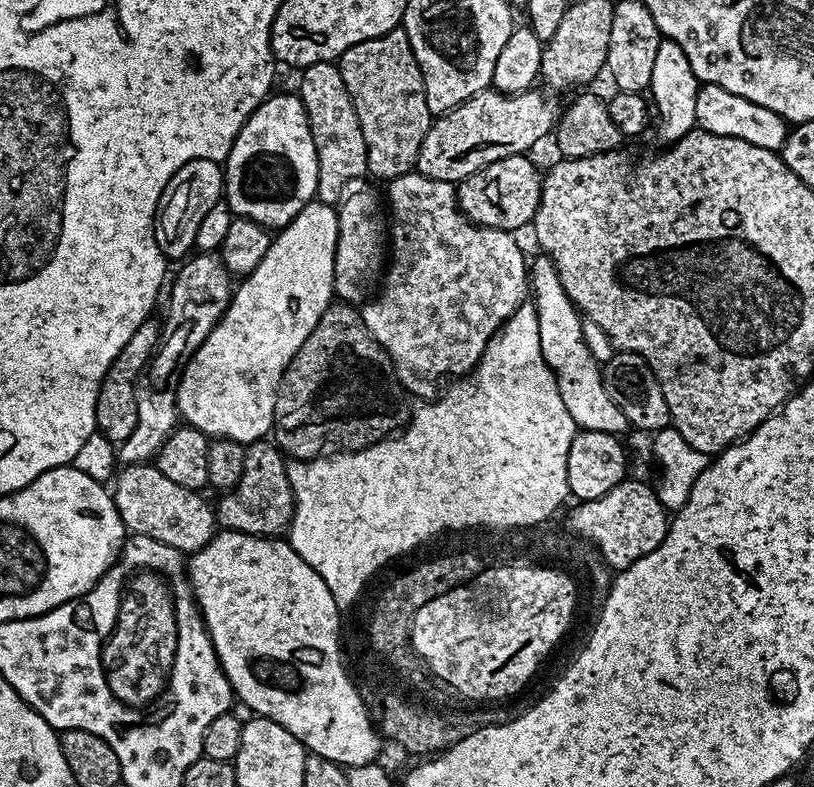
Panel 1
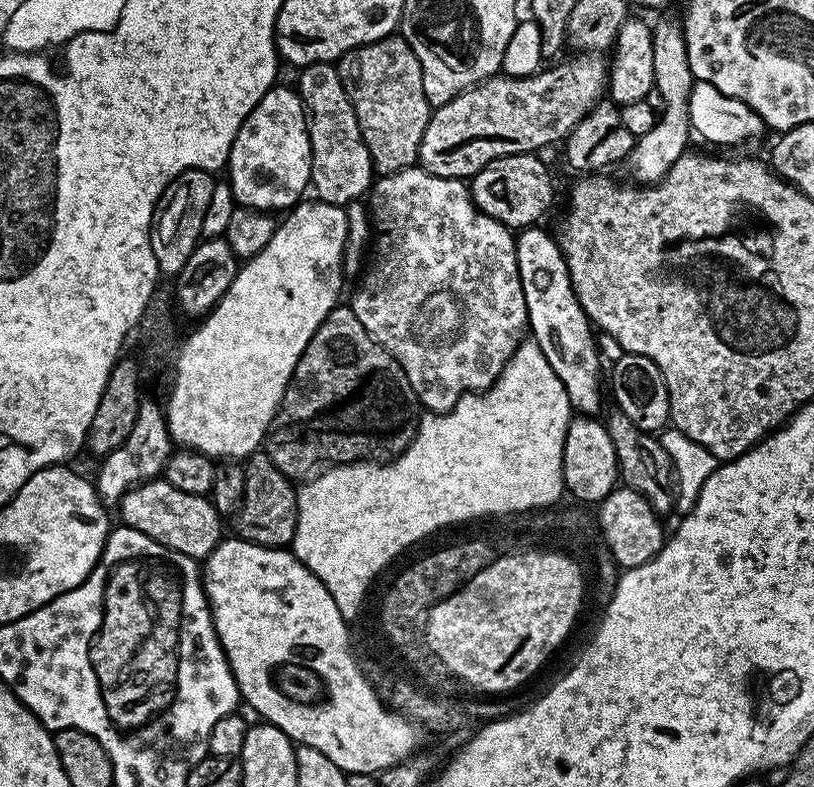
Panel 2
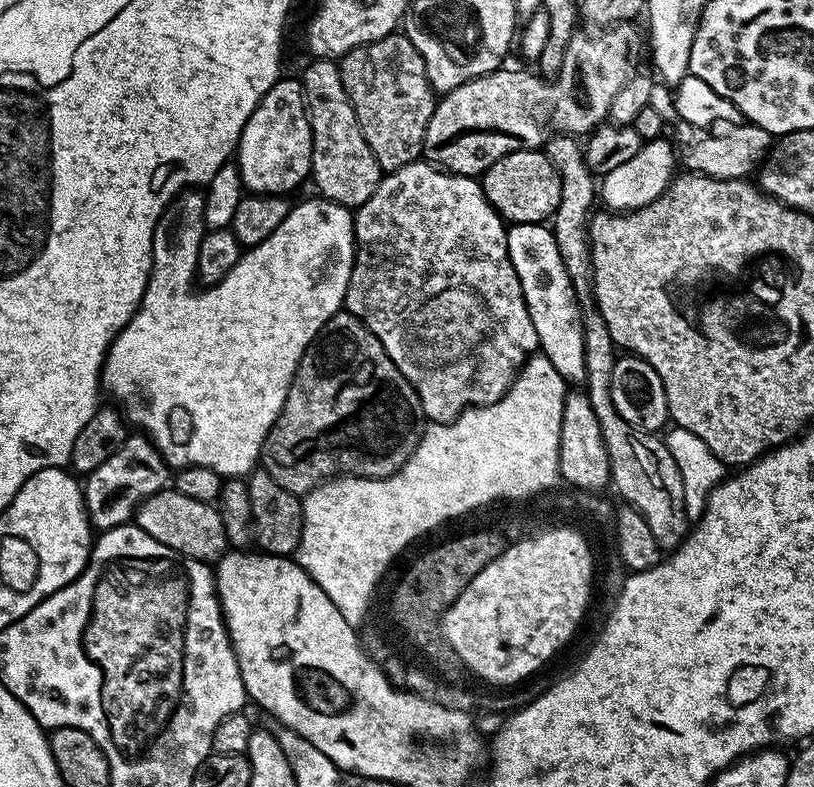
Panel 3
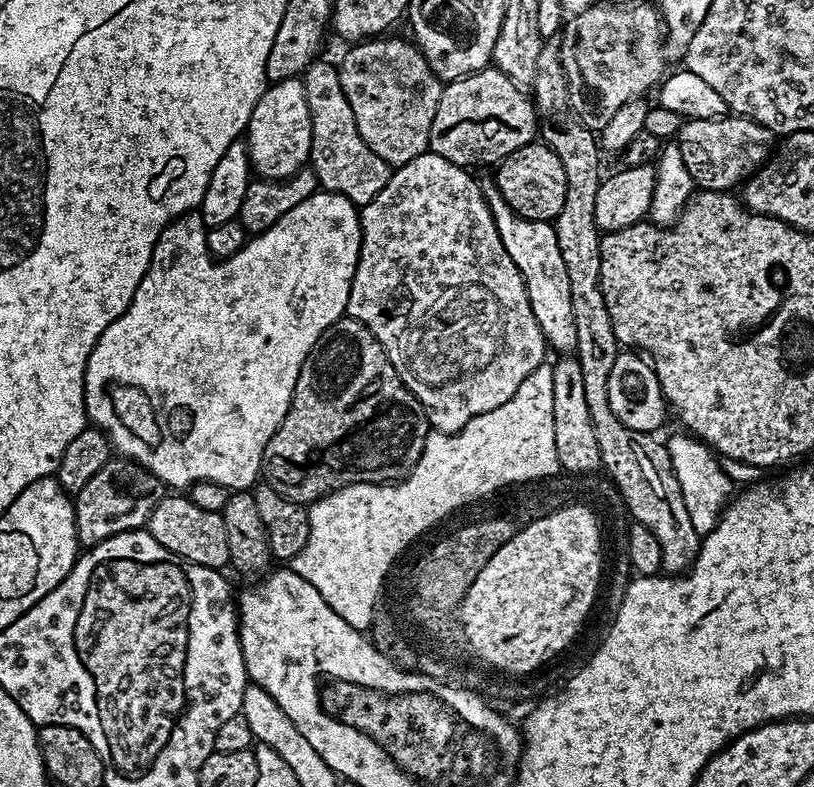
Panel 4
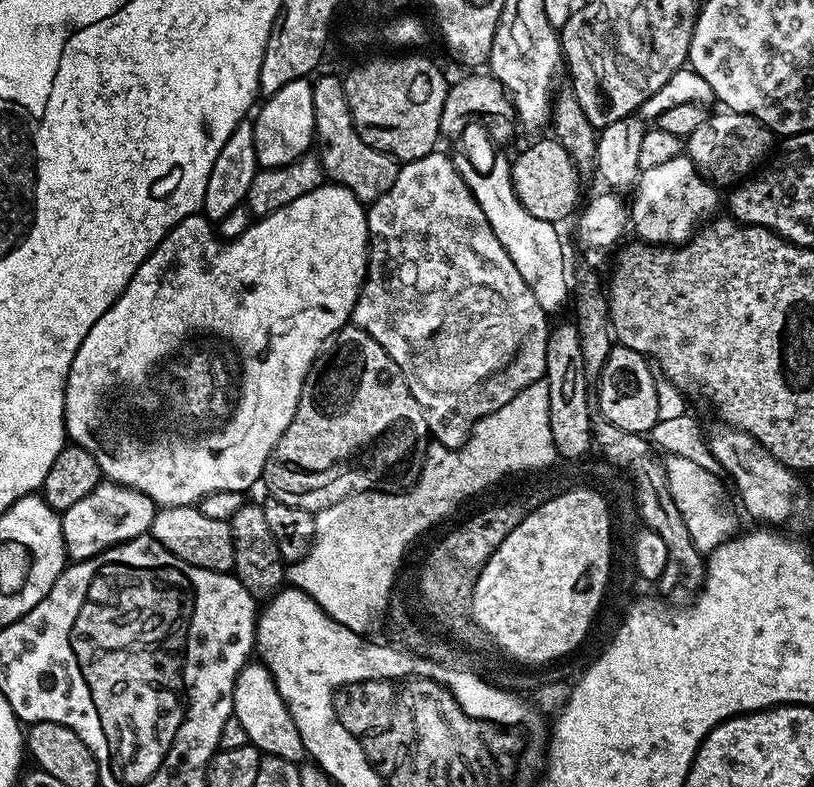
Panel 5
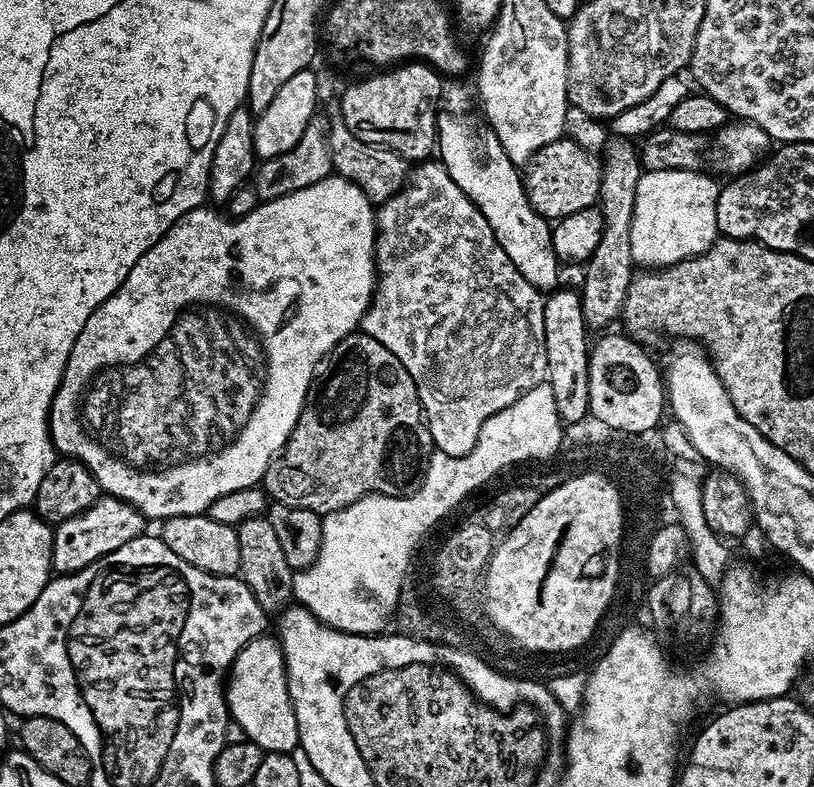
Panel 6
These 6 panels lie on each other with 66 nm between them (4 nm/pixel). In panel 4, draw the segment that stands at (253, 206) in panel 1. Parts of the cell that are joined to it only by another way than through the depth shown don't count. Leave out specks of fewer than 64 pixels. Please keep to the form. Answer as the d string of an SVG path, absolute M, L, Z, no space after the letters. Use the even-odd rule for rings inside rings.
M303 79L278 80L265 87L248 123L246 143L252 159L252 172L266 180L285 180L309 163L312 154L312 123Z

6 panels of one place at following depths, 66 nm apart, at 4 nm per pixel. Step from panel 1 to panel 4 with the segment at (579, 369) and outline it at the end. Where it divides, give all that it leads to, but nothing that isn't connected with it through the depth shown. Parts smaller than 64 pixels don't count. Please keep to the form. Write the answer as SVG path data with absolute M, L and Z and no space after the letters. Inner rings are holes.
M495 186L485 187L483 194L496 220L502 246L506 246L514 266L518 266L522 274L530 298L530 310L534 310L534 318L542 330L547 347L575 349L574 310L570 310L570 277L566 275L566 262L562 262L562 250L558 250L555 227L547 220L527 220L519 216L504 201Z

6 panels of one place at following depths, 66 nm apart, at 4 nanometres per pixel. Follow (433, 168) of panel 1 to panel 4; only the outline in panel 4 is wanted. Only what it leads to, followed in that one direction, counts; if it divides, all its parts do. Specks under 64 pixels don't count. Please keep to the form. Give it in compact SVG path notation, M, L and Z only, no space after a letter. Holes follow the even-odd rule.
M596 4L582 9L577 16L569 15L563 25L562 51L570 106L578 119L597 134L626 102L643 97L652 87L653 91L665 75L662 16L648 4ZM489 66L457 80L449 80L441 87L438 110L434 110L434 122L430 122L428 151L441 155L459 168L472 170L475 164L499 165L500 161L514 154L514 150L533 143L537 136L538 113L533 97L501 68Z

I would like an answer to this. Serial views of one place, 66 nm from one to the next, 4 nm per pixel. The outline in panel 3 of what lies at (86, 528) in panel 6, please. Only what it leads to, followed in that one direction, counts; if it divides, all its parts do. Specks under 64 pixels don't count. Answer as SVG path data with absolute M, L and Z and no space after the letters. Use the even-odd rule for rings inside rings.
M132 435L125 439L121 448L110 454L110 458L106 458L106 462L102 462L102 466L98 466L98 470L87 473L83 481L84 508L88 511L88 520L93 529L107 530L129 523L140 503L169 487L170 465L156 451L156 445L143 435Z

